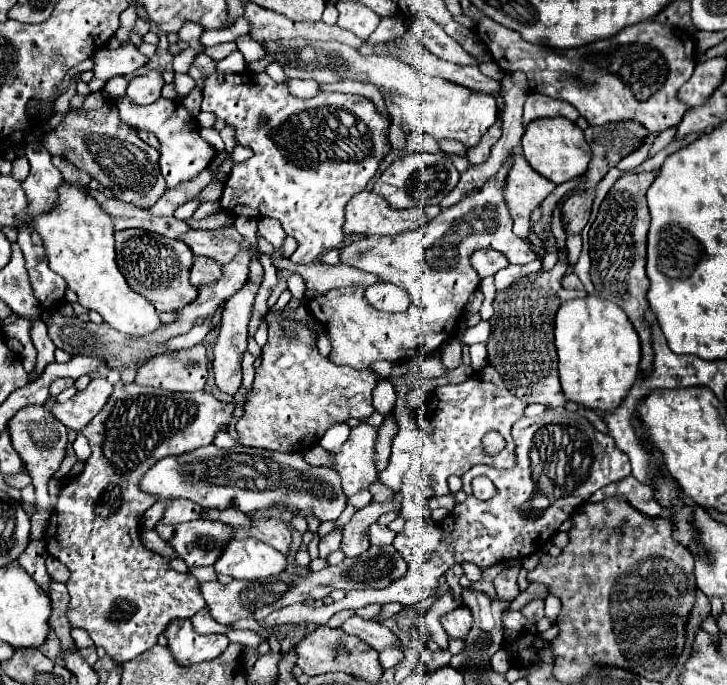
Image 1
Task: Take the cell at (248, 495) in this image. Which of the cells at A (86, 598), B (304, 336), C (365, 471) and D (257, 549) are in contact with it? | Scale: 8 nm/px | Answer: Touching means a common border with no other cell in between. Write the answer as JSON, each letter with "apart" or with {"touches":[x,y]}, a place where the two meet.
{"A":{"touches":[160,460]},"B":{"touches":[269,449]},"C":{"touches":[340,480]},"D":"apart"}

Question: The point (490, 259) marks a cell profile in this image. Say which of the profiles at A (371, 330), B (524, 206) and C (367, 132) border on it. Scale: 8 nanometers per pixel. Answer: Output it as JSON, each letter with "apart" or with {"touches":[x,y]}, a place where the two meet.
{"A":{"touches":[489,248]},"B":"apart","C":"apart"}

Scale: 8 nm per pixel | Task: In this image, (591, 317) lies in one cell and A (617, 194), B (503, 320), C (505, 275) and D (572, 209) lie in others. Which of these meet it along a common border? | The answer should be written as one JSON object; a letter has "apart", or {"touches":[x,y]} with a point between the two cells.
{"A":{"touches":[629,320]},"B":{"touches":[557,354]},"C":"apart","D":"apart"}

